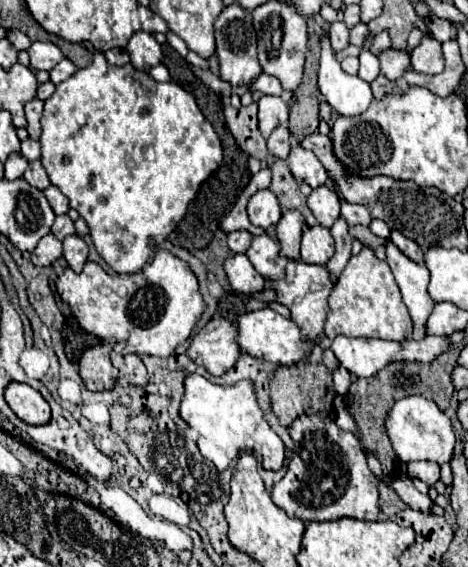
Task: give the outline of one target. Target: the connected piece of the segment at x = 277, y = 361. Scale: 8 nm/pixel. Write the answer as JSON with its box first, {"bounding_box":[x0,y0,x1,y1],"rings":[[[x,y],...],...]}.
{"bounding_box":[234,307,314,365],"rings":[[[268,307],[238,313],[234,319],[234,325],[236,325],[236,343],[242,349],[242,353],[248,353],[262,361],[270,361],[274,365],[298,363],[310,353],[310,347],[314,345],[310,341],[302,341],[300,329],[294,321],[284,319],[280,313],[276,313]]]}

